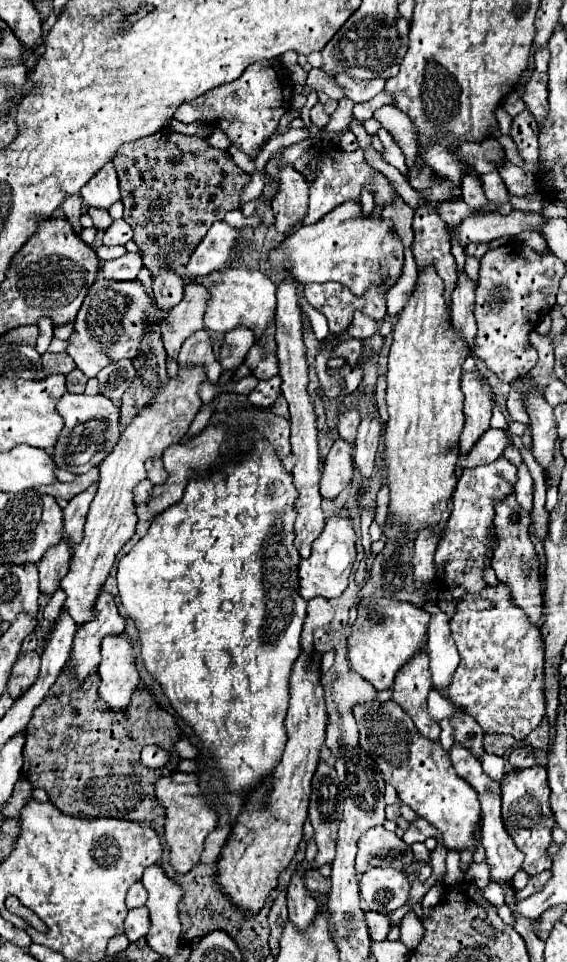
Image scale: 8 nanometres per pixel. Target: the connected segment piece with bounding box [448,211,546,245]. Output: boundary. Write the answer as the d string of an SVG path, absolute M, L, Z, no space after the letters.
M512 211L510 215L500 215L500 213L490 213L490 215L474 215L468 217L458 231L450 229L450 235L458 233L458 239L462 245L468 245L472 241L476 243L486 243L494 241L504 235L518 235L524 229L536 229L544 223L546 219L538 213L522 213L522 211Z

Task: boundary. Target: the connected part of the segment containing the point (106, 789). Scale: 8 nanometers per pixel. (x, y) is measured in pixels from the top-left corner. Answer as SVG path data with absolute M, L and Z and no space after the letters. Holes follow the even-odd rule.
M68 663L64 665L56 683L35 709L26 727L22 775L32 787L42 787L50 801L68 815L118 817L138 823L154 821L164 815L164 807L156 799L154 783L166 773L162 769L156 771L144 767L140 751L144 745L160 745L176 763L172 773L178 771L178 763L182 759L174 751L174 745L180 741L182 729L176 717L162 709L148 689L138 687L132 703L116 715L100 703L98 685L100 675L94 671L88 679L84 679L84 683L80 683L80 687L72 687ZM62 747L66 753L64 763L58 759L58 751Z

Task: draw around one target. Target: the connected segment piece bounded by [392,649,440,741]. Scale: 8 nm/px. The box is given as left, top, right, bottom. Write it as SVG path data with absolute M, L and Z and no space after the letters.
M426 649L412 659L412 663L404 663L404 667L396 673L392 685L392 699L412 717L418 731L432 741L440 737L440 725L436 719L428 715L426 701L432 689L432 675L428 669L428 653Z

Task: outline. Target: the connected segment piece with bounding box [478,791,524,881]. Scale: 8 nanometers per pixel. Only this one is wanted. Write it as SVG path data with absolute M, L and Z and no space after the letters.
M478 795L482 805L482 845L486 849L486 863L492 867L494 881L512 881L514 873L524 861L524 853L514 847L500 817L500 795Z

